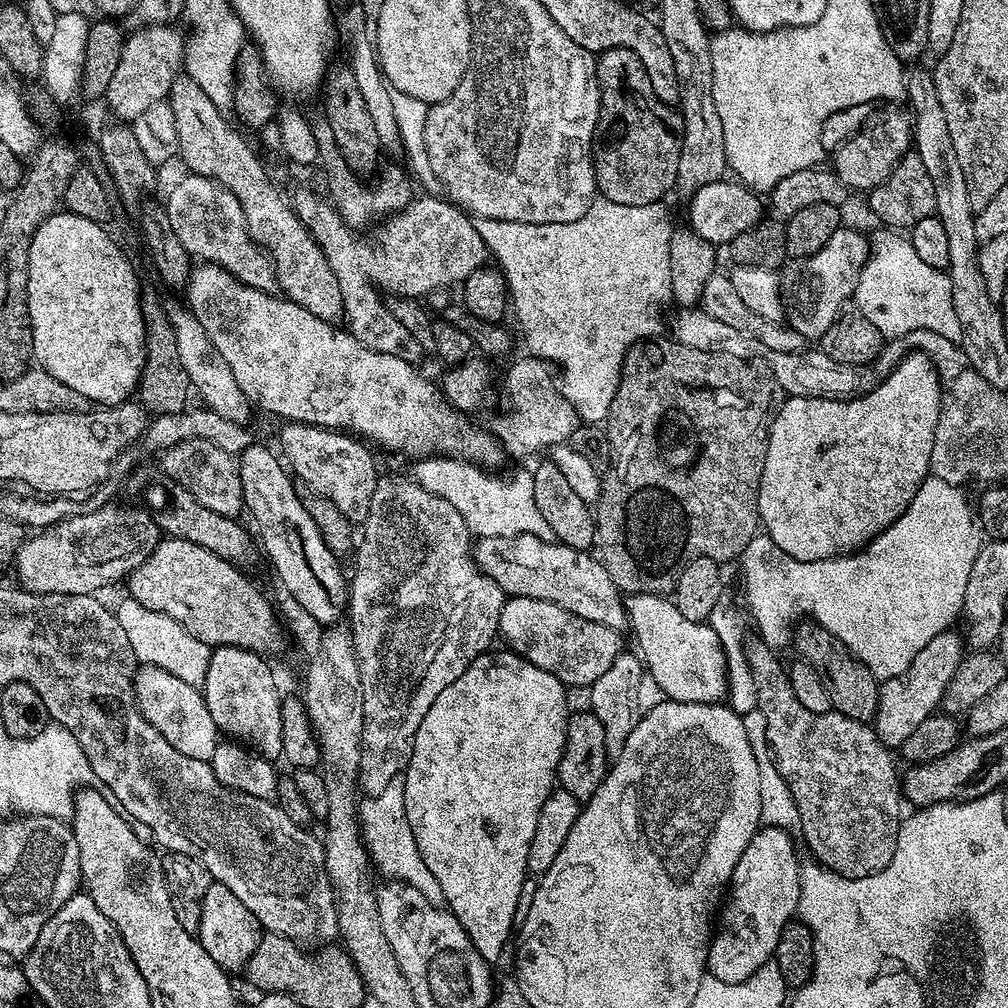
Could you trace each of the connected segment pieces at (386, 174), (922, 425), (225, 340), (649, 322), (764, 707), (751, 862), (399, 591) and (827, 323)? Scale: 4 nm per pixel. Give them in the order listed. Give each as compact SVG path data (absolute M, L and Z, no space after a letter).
M317 118L317 120L311 121L311 126L312 141L316 143L316 160L324 167L324 184L328 187L329 192L327 195L340 211L340 216L346 224L357 230L368 230L377 222L395 216L397 211L403 211L404 207L412 203L414 199L413 181L403 165L400 167L396 164L385 163L375 173L371 182L365 182L346 164L346 158L342 158L334 134L330 131L330 122Z
M912 352L877 388L853 400L823 400L805 396L788 396L777 410L772 428L768 432L766 462L762 470L762 482L758 494L760 523L766 535L783 552L790 554L790 558L802 562L818 562L855 552L871 542L877 534L885 532L903 514L906 506L910 506L910 502L914 502L914 494L918 494L922 482L930 474L930 450L934 450L934 434L938 430L940 393L938 370L932 359L921 352Z
M219 263L193 267L187 292L188 309L198 322L202 322L202 330L206 330L210 342L214 342L214 350L226 358L226 366L234 370L242 394L246 394L249 404L259 411L261 408L272 416L281 416L284 422L314 424L317 428L343 430L368 442L377 440L382 447L405 452L411 458L439 454L479 464L485 470L496 470L506 460L504 449L491 431L487 427L475 428L472 424L464 428L461 413L445 400L435 383L428 384L426 377L412 369L411 359L369 350L351 332L335 332L329 321L310 314L310 310L292 300L243 284Z
M603 198L592 201L592 205L578 218L578 222L565 224L527 224L526 222L506 222L505 220L480 220L476 224L478 234L486 242L491 257L498 263L504 277L508 279L508 294L510 308L516 312L516 320L520 323L520 332L524 335L524 344L531 355L540 360L547 360L553 365L564 367L562 376L562 391L565 400L572 406L573 413L585 424L603 425L608 418L610 402L614 402L614 394L618 390L622 362L626 354L640 340L650 340L661 335L660 307L672 300L672 283L670 282L670 238L674 225L668 221L668 212L663 203L647 204L646 206L622 206L618 202L610 202Z
M756 642L756 645L749 647L746 652L748 665L754 674L754 690L756 691L756 711L766 717L766 738L768 739L768 750L772 760L776 764L778 774L782 774L782 778L786 782L786 786L790 790L790 794L796 803L798 810L798 832L804 835L804 840L808 843L808 848L812 851L811 859L829 868L834 874L845 876L851 880L861 880L867 876L872 876L876 872L880 872L886 866L890 866L890 858L894 858L894 850L898 842L898 830L900 829L900 821L902 819L902 811L900 812L900 804L902 805L902 780L896 776L896 764L892 761L893 753L885 744L876 736L875 727L871 723L855 720L854 718L846 718L842 713L835 710L830 712L815 712L814 710L806 710L806 706L802 706L802 702L798 702L798 697L794 695L794 686L790 686L790 678L786 671L785 661L780 661L777 649L771 648L763 642Z
M775 826L761 827L760 831L754 834L754 838L750 838L750 846L742 850L738 866L734 866L732 883L726 889L726 899L718 916L718 927L715 929L712 945L708 951L708 972L722 982L731 984L746 982L763 964L769 963L775 957L782 930L796 916L802 860L796 857L796 848L788 836L791 835L785 829Z
M381 475L376 482L374 498L370 498L370 514L363 525L364 537L359 537L358 547L355 549L356 573L350 576L350 591L346 605L347 615L352 615L350 627L352 629L352 649L358 662L358 682L362 686L362 714L365 715L362 725L361 764L358 788L365 797L377 796L386 790L390 778L401 775L410 762L410 754L414 746L414 738L418 734L418 726L422 718L426 718L426 710L434 706L434 698L450 686L461 674L468 669L474 658L485 655L493 647L500 626L500 611L506 599L504 592L484 571L477 566L473 556L474 540L468 531L466 522L446 498L438 498L438 494L430 494L411 475L384 476Z
M841 226L834 234L830 234L830 242L826 242L826 246L822 246L822 250L818 250L818 254L789 259L779 273L780 301L784 303L784 320L787 327L793 328L798 334L802 334L805 341L819 342L847 305L844 303L847 300L849 303L855 297L856 283L869 255L870 247L868 248L867 238L862 233L848 228L848 226Z

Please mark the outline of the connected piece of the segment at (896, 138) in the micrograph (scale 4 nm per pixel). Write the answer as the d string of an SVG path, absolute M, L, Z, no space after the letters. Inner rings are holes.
M884 106L880 113L865 126L861 132L856 132L836 152L836 165L834 171L837 178L848 190L857 188L863 194L871 193L878 187L898 166L904 153L913 147L911 111L903 112L900 106Z

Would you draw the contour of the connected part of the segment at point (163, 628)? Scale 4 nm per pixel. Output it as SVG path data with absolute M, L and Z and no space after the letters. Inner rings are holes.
M124 598L120 605L115 605L114 611L119 616L122 630L126 630L126 638L130 638L130 646L141 665L153 664L174 674L174 678L182 678L186 686L203 689L213 651L209 645L198 642L198 638L174 622L174 618L144 608L142 602L137 600Z

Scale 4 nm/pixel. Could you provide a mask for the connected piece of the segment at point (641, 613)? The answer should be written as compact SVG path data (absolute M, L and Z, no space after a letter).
M631 594L625 599L624 608L628 612L628 628L636 635L635 647L644 661L647 675L658 682L658 686L662 686L667 699L695 704L715 704L725 699L728 691L728 660L724 657L720 635L711 623L690 622L690 618L678 611L675 599L668 596Z

